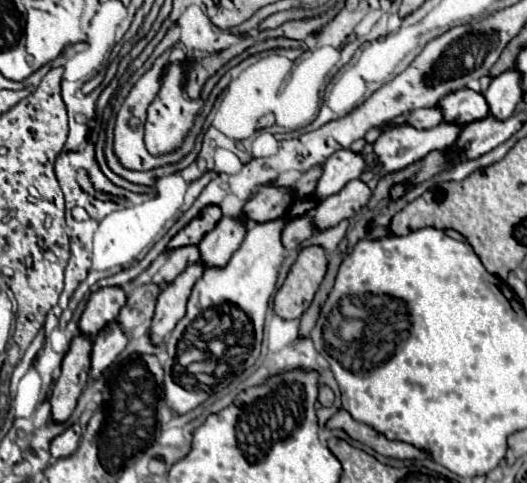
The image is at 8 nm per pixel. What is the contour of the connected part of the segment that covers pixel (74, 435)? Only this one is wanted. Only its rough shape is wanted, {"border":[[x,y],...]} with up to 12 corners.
{"border":[[68,427],[50,443],[52,457],[68,457],[80,443],[82,427]]}

